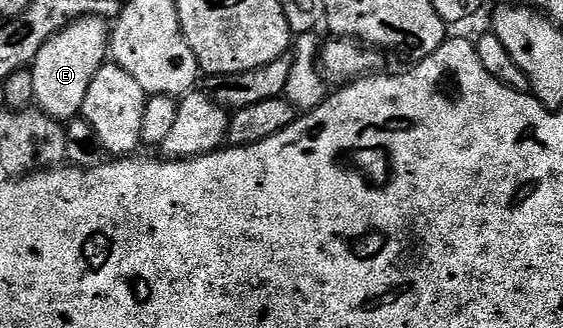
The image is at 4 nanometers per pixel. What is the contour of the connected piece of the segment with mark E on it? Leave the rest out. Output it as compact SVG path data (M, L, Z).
M79 18L71 26L66 26L61 33L48 40L44 48L40 48L30 70L37 109L63 124L79 117L84 96L88 96L88 84L92 84L92 76L96 76L96 72L100 72L107 62L108 26L105 21Z

